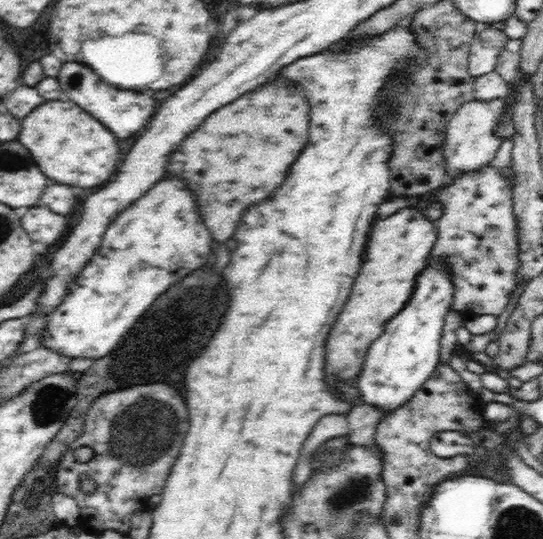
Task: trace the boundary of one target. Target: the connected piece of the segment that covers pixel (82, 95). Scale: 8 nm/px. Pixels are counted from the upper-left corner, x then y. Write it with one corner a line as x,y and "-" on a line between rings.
66,62
62,66
60,74
58,74
58,82
60,82
60,90
68,96
68,100
76,102
86,112
90,112
96,120
100,120
118,138
128,138
134,132
138,132
144,126
148,126
150,118
156,112
156,100
152,100
152,98
148,98
144,94
138,94
138,92
116,90
110,84
102,82
98,74
94,74
90,68
86,68
86,65
83,64

